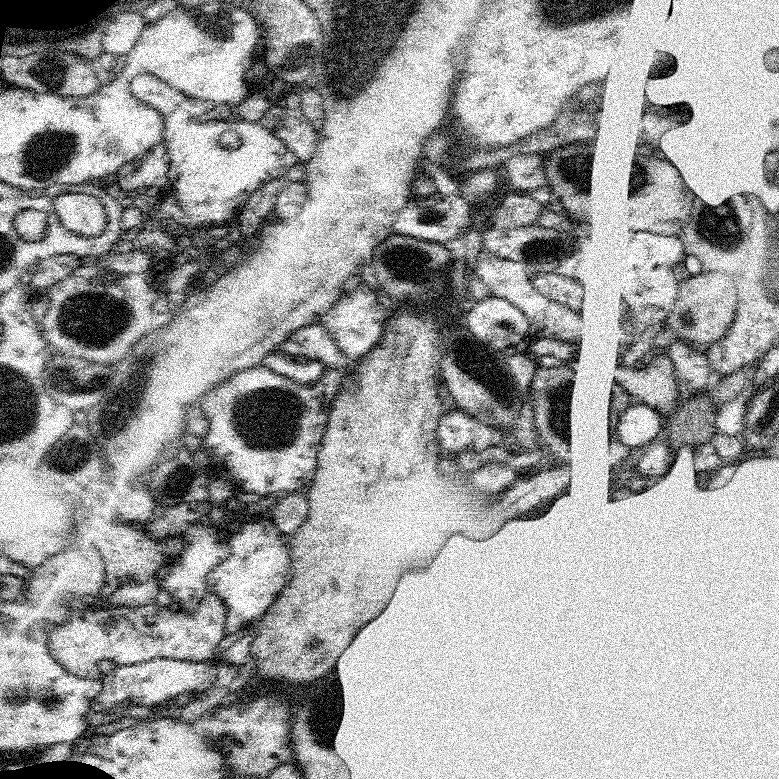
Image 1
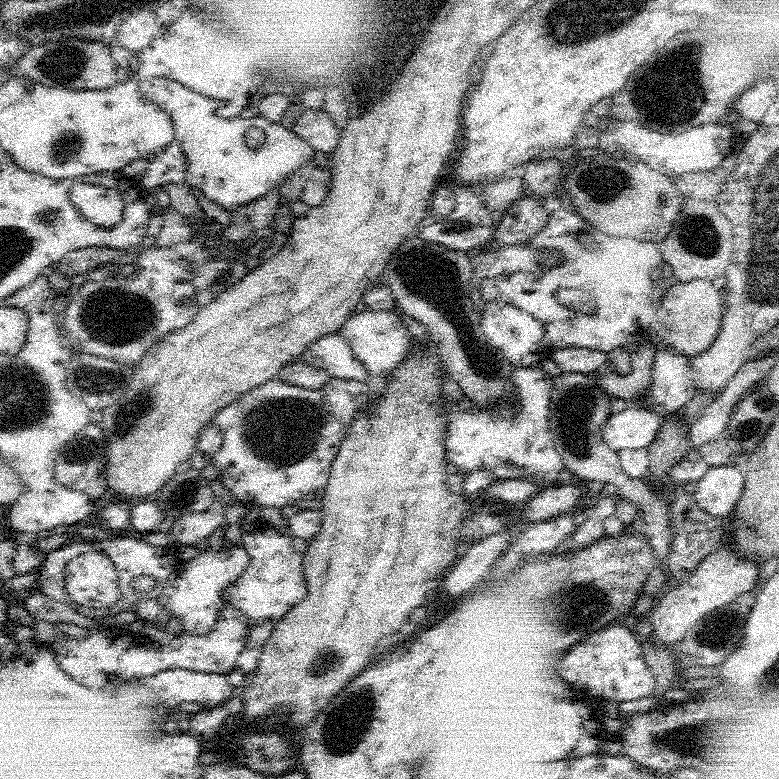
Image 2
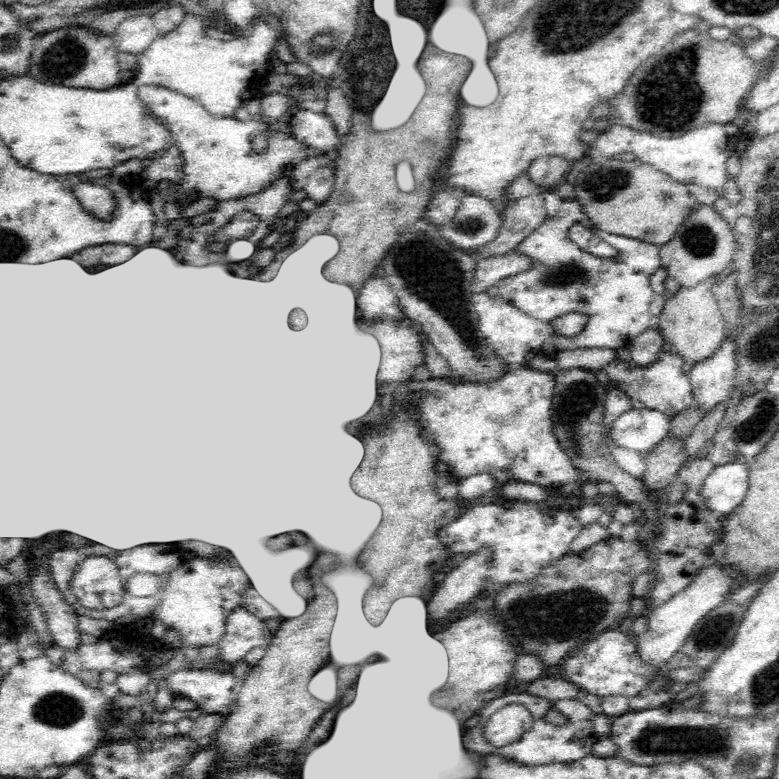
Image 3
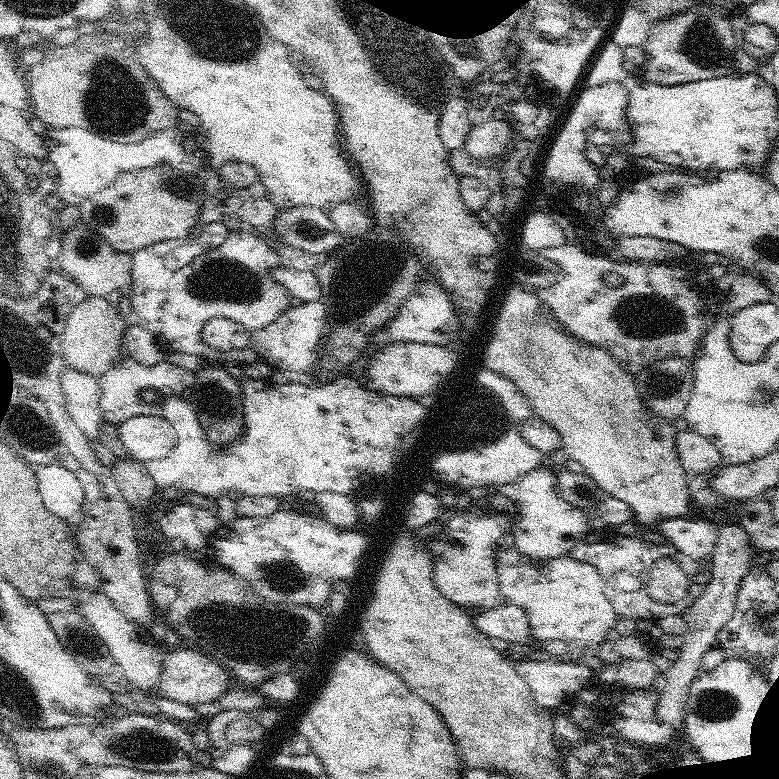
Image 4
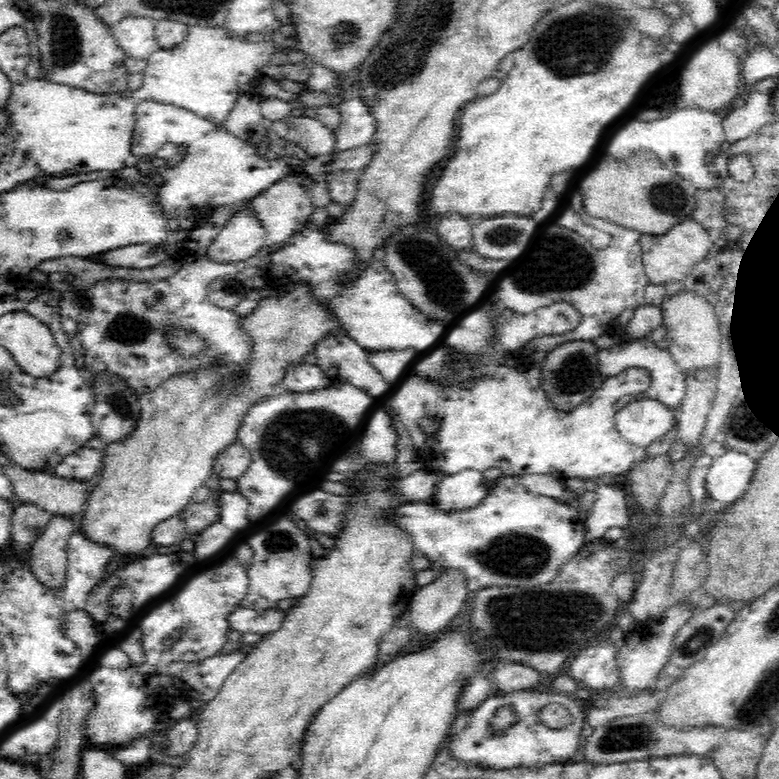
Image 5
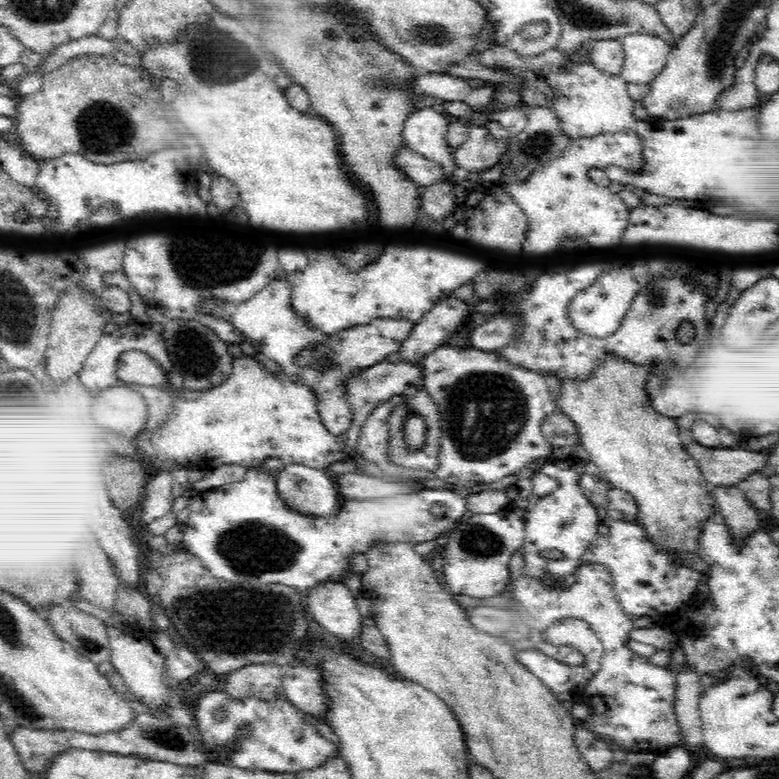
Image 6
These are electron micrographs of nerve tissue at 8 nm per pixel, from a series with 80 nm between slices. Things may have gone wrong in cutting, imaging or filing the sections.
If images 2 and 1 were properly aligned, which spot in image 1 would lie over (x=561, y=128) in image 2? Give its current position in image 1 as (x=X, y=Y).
(x=547, y=117)

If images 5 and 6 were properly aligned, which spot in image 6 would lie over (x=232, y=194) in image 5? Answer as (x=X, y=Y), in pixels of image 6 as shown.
(x=551, y=216)

